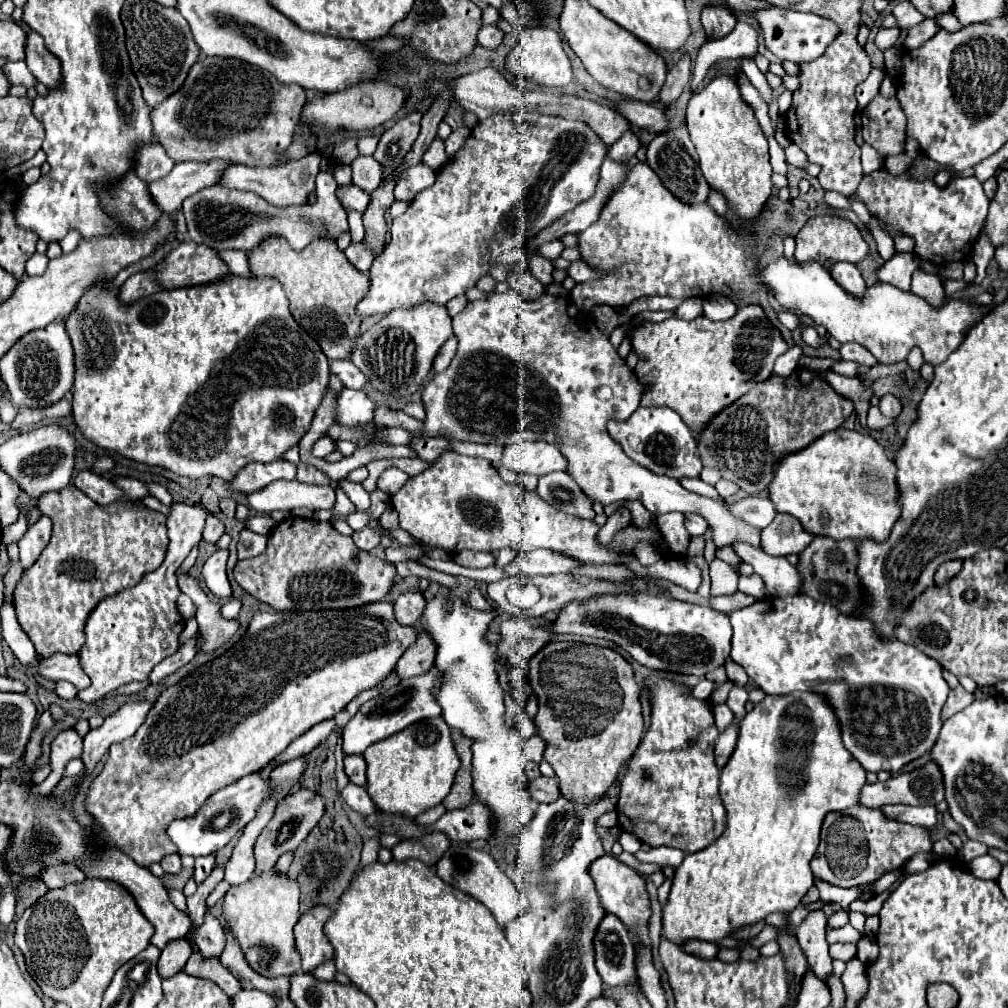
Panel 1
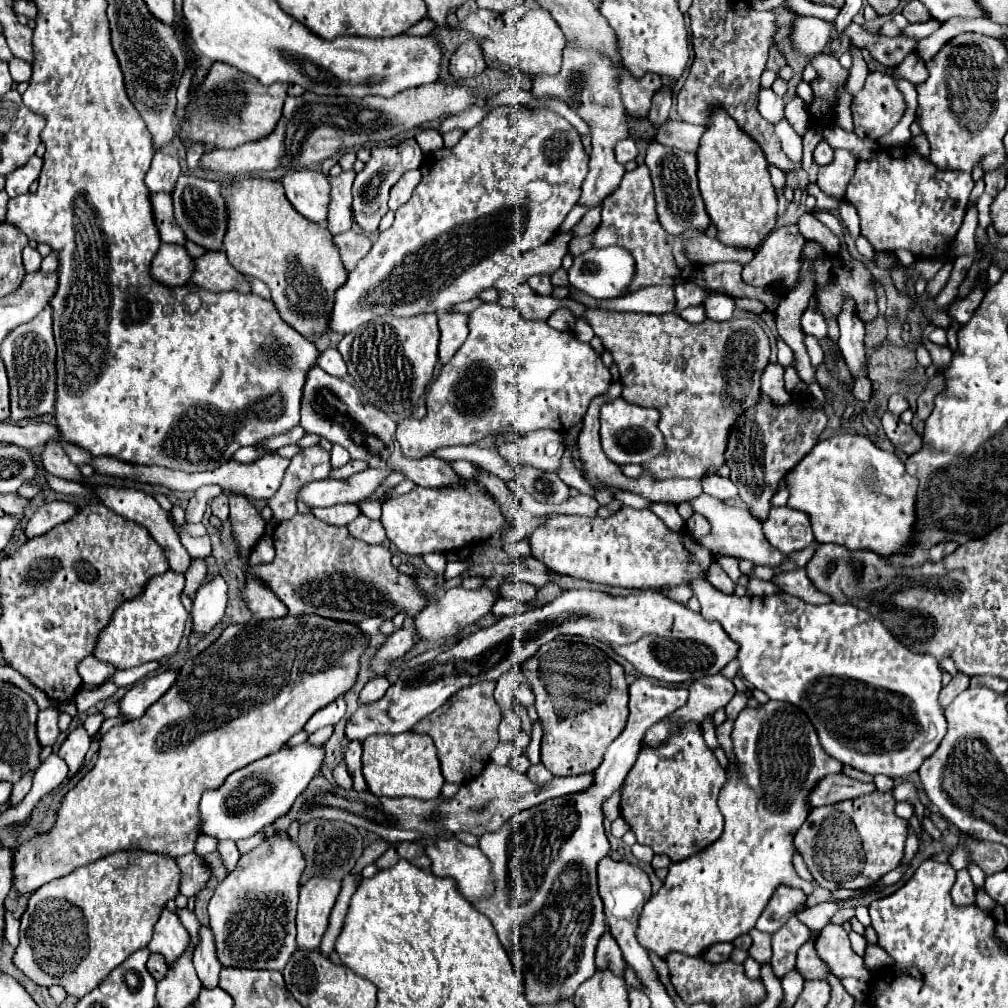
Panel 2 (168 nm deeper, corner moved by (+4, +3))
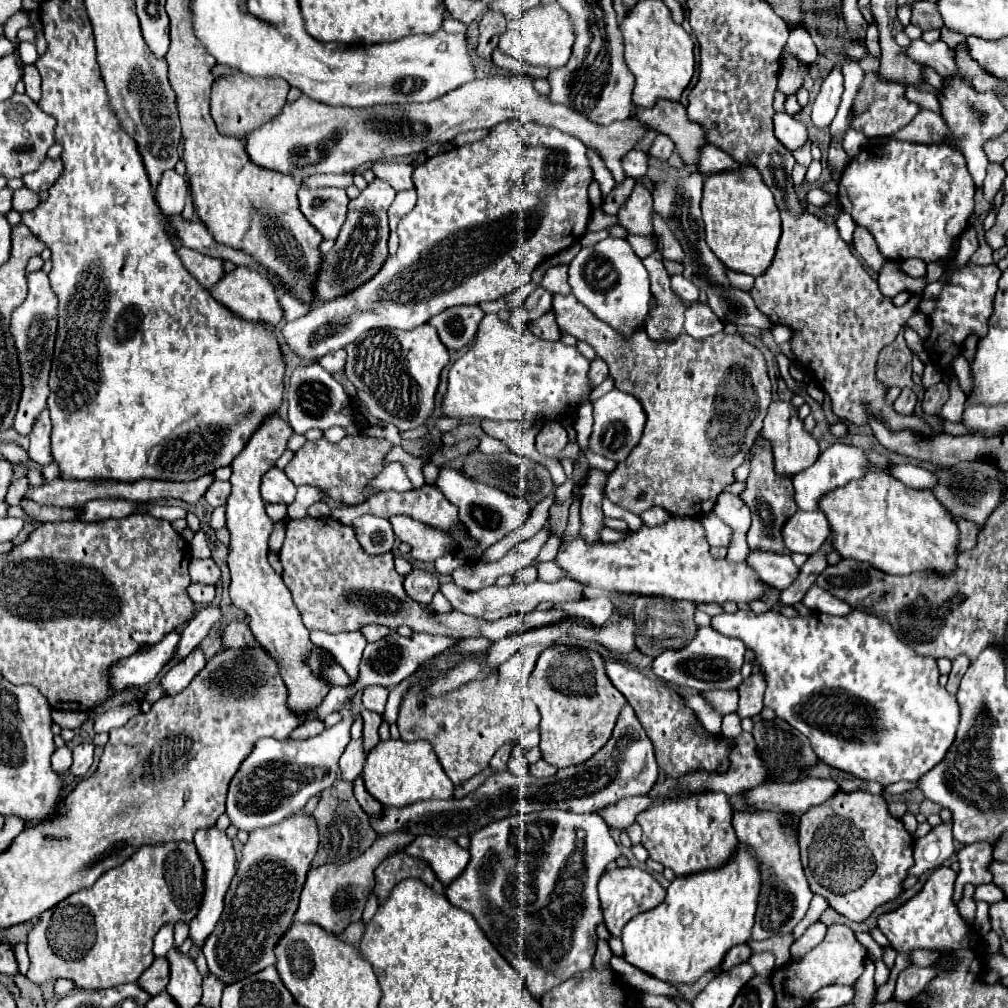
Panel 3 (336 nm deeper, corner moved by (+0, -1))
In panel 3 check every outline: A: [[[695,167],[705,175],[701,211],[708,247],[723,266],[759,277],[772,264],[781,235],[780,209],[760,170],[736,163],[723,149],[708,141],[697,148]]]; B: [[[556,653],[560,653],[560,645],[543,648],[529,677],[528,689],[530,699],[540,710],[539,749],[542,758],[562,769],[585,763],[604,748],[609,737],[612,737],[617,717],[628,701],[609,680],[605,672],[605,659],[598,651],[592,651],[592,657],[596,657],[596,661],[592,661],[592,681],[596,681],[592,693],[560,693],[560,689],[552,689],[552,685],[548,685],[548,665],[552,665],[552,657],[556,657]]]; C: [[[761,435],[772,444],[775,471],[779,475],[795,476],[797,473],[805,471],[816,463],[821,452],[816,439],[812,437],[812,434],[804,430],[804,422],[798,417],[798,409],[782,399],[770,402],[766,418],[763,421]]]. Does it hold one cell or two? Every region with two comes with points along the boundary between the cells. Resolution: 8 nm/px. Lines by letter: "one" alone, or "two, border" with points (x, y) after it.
A: two, border (739, 165), (725, 171), (709, 172), (705, 176)
B: one
C: one

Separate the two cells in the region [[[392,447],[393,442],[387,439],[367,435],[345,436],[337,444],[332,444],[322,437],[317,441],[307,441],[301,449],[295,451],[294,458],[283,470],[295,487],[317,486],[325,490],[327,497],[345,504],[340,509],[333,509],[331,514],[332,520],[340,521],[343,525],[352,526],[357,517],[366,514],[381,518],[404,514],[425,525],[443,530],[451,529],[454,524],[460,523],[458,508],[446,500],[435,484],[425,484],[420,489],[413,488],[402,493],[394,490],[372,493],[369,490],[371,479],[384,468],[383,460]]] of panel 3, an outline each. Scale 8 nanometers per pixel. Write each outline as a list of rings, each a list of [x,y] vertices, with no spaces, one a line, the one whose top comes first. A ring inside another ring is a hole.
[[[367,435],[345,436],[337,444],[322,437],[317,441],[307,441],[301,449],[295,451],[294,458],[283,470],[295,487],[317,486],[325,490],[327,497],[345,506],[356,506],[370,498],[372,491],[368,485],[384,468],[383,460],[392,447],[393,442],[387,439]]]
[[[427,485],[420,487],[420,489],[410,489],[410,491],[399,492],[394,490],[388,490],[383,492],[372,493],[370,498],[364,503],[360,503],[356,506],[344,506],[340,509],[333,509],[332,520],[340,521],[343,525],[352,526],[352,522],[361,517],[361,515],[373,515],[381,518],[389,518],[392,515],[404,514],[413,519],[417,519],[425,525],[436,527],[437,529],[448,530],[453,527],[454,524],[460,523],[458,519],[458,508],[447,501],[446,497],[440,492],[434,485]]]

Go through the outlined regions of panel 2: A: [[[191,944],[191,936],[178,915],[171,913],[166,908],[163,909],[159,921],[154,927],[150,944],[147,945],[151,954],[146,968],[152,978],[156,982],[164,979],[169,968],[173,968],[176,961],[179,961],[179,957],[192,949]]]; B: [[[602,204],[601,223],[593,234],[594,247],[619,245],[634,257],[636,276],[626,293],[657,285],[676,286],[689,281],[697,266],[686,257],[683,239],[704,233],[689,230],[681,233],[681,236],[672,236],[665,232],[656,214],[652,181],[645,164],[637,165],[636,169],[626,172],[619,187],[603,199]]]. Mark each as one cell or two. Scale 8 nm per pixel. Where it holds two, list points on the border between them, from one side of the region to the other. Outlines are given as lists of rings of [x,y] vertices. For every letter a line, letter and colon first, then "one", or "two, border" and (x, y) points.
A: two, border (151, 952), (158, 952), (169, 967)
B: one

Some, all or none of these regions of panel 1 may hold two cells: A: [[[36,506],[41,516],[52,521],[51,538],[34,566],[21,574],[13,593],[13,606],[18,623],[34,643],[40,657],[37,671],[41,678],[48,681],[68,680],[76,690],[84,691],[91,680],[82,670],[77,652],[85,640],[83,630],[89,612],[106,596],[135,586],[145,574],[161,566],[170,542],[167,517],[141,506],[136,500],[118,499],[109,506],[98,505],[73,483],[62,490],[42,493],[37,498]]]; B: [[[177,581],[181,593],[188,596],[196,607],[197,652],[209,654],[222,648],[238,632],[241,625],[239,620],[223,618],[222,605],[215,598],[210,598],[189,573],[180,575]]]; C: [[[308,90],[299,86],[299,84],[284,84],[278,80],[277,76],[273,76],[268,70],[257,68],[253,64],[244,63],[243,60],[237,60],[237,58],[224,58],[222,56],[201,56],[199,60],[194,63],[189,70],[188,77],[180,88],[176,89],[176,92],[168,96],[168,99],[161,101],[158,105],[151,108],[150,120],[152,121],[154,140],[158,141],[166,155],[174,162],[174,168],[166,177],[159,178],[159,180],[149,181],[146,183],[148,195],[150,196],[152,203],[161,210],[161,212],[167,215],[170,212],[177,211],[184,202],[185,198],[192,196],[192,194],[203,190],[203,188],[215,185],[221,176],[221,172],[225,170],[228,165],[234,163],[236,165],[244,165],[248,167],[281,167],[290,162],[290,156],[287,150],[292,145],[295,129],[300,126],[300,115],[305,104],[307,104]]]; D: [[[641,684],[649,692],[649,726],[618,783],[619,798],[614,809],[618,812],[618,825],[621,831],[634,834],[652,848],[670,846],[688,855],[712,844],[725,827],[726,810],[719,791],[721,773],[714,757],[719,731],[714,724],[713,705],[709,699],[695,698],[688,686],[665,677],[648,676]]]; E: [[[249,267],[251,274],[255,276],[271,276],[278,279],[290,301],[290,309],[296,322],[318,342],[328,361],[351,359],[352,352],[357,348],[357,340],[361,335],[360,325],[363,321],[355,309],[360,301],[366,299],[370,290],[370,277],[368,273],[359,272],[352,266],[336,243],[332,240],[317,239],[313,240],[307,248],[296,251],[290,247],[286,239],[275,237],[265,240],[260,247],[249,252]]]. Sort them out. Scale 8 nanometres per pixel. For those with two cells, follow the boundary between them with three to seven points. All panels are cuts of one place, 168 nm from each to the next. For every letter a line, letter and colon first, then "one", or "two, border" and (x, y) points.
A: two, border (76, 654), (58, 651), (40, 658)
B: one
C: two, border (230, 163), (226, 159), (216, 158), (209, 161), (182, 161), (174, 165)
D: one
E: one

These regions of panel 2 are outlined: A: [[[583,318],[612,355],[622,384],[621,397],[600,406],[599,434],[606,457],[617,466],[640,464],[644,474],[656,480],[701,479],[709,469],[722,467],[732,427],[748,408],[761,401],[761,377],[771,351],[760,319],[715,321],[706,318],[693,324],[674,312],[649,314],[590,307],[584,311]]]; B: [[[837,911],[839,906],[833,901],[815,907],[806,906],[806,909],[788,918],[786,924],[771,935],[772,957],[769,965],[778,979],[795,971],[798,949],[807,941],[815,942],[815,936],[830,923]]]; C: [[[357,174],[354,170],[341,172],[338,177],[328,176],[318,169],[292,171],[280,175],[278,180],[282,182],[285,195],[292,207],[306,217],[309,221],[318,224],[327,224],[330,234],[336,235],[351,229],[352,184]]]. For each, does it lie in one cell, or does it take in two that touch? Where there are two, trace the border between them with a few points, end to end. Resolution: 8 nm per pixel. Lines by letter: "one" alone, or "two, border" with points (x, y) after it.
A: two, border (621, 396), (658, 412), (656, 423), (664, 448), (658, 456), (640, 464)
B: two, border (796, 917), (808, 928), (808, 940)
C: two, border (328, 176), (330, 201), (328, 203), (326, 222)

